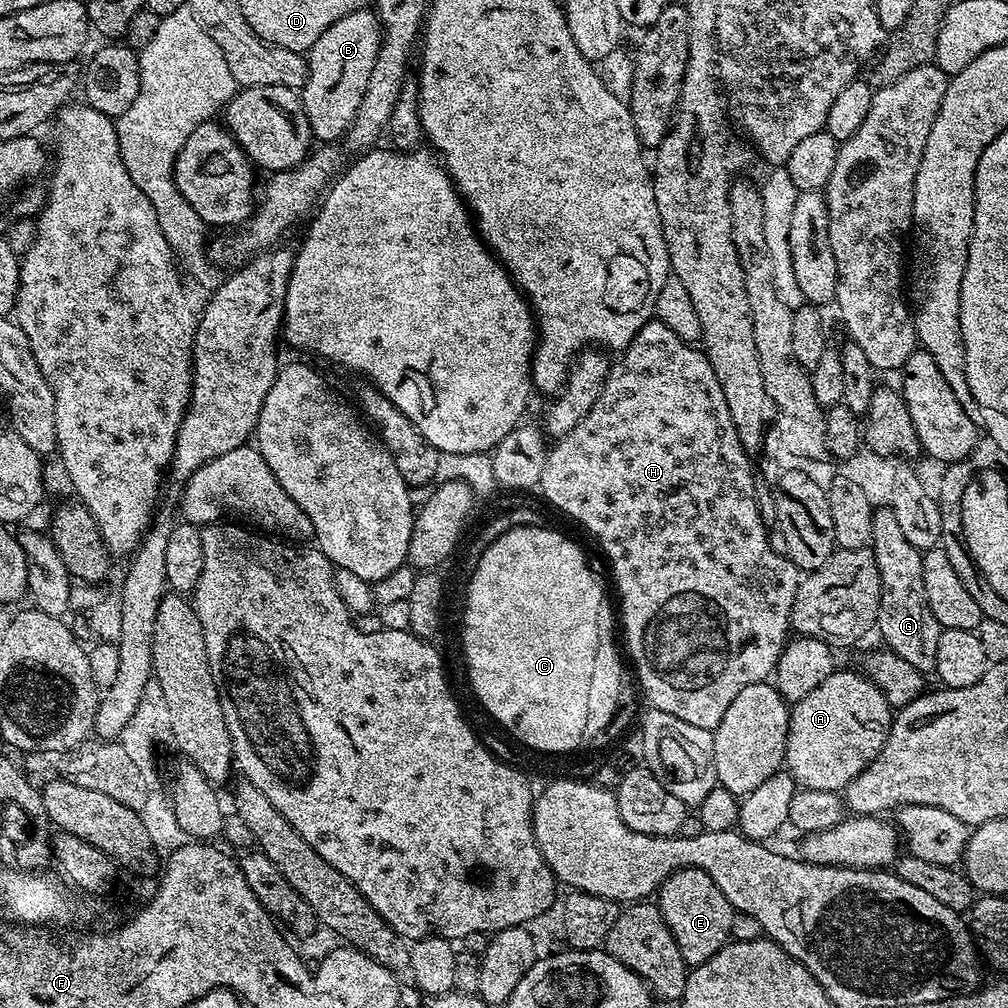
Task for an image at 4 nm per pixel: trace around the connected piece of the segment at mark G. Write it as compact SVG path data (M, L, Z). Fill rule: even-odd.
M881 506L873 511L870 547L880 571L880 609L876 628L888 643L885 644L887 651L898 658L906 658L906 662L910 662L910 666L919 672L935 673L938 638L942 629L926 602L926 585L922 582L922 552L906 540L892 508Z

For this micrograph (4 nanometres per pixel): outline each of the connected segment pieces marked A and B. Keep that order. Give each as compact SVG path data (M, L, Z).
M833 670L822 686L810 690L806 698L795 701L790 708L784 764L801 789L839 793L862 774L866 765L878 758L892 729L894 709L884 697L883 690L859 671L840 671Z
M359 8L354 14L346 14L346 18L338 18L307 52L308 77L302 99L304 113L317 141L338 141L336 139L339 136L341 139L354 122L362 94L366 94L366 82L370 82L370 70L374 70L378 58L381 35L380 18L375 11Z

